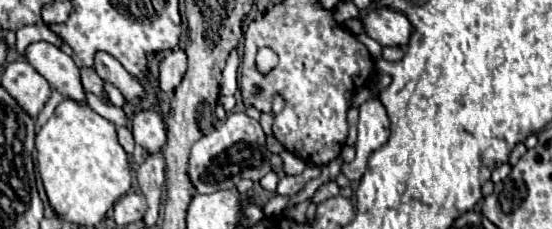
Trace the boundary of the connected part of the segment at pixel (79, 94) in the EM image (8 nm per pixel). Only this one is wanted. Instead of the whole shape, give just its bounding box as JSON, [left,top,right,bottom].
[27,41,85,103]

